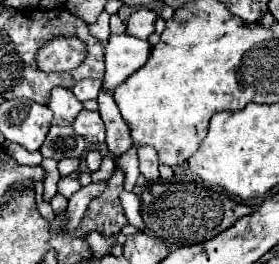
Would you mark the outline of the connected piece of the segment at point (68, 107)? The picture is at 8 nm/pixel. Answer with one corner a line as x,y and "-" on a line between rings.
53,88
49,108
53,110
53,124
71,126
77,114
83,110
83,104
75,98
69,88

